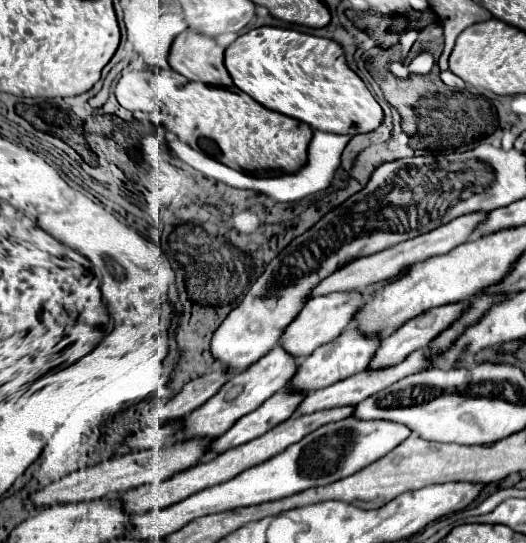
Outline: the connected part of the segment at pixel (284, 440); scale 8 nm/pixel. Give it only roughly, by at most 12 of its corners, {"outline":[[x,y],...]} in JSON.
{"outline":[[354,405],[292,415],[258,439],[122,495],[130,513],[164,509],[224,483]]}

